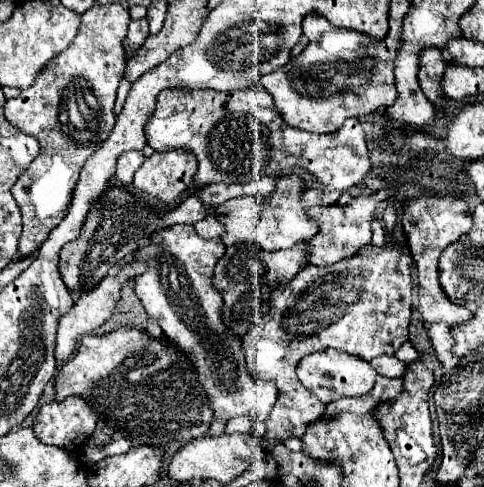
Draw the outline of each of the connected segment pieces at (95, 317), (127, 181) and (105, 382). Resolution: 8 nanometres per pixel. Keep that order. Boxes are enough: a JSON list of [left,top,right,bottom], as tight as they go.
[[56,262,144,362],[116,152,144,186],[56,326,214,458]]

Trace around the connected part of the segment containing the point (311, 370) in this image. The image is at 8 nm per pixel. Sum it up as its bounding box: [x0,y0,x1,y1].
[296,350,376,404]

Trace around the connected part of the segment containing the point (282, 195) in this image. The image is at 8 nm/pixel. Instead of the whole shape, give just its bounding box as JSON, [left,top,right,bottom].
[216,174,318,252]

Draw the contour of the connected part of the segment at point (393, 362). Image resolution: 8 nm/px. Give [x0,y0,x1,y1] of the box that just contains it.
[370,356,398,376]

